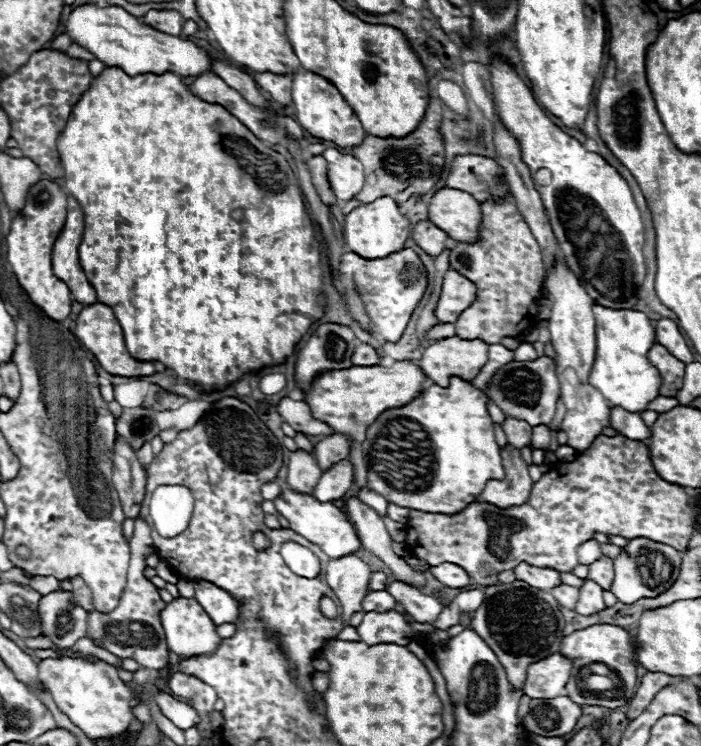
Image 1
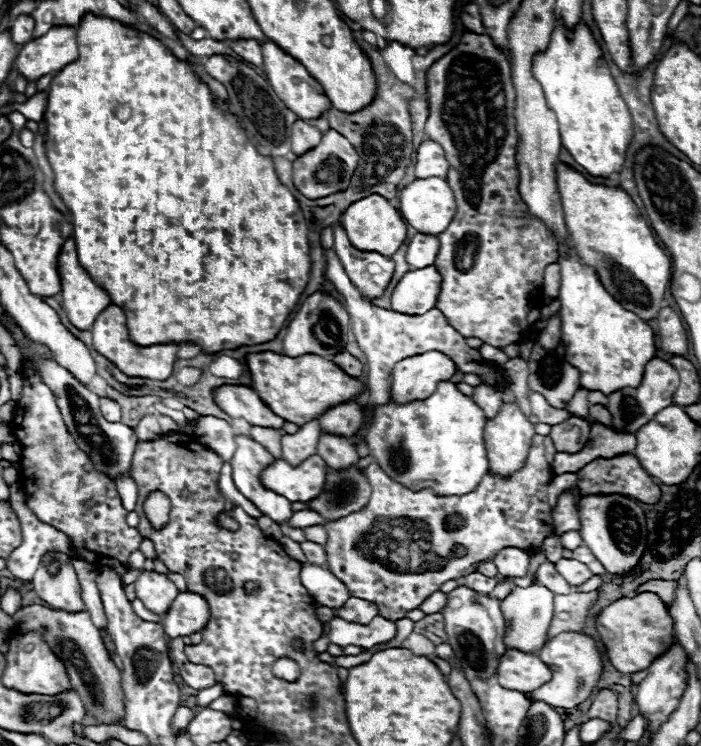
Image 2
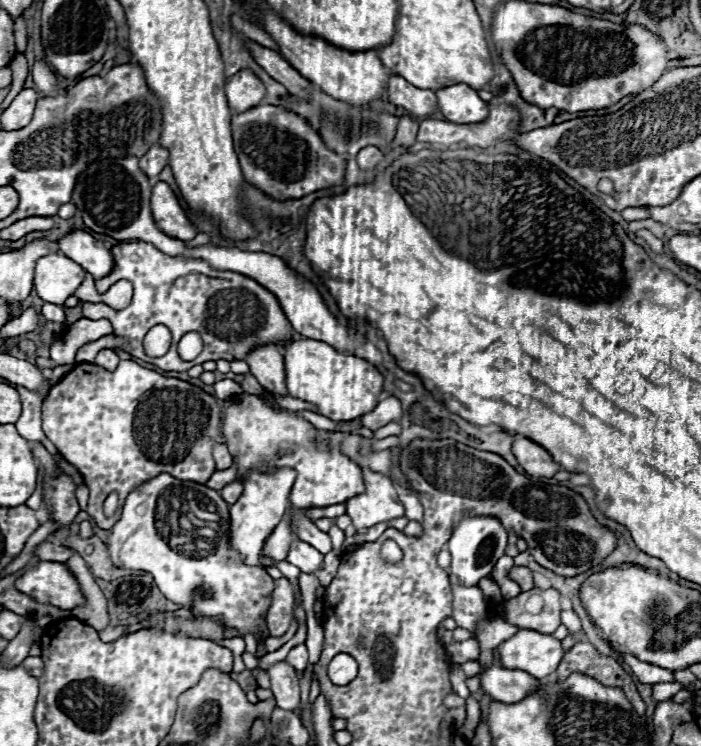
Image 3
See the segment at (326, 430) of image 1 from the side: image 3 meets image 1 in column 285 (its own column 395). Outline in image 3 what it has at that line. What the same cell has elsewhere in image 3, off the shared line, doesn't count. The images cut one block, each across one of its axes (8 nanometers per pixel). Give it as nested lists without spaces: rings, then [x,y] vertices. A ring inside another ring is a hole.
[[[390,396],[390,398],[382,400],[382,402],[378,402],[378,404],[374,406],[374,410],[370,410],[368,414],[364,414],[364,416],[360,416],[358,420],[352,420],[352,422],[360,422],[362,426],[366,426],[366,428],[370,428],[370,430],[376,430],[376,428],[380,428],[380,426],[386,426],[386,424],[392,422],[392,420],[396,422],[400,416],[402,416],[402,408],[400,408],[398,398]]]

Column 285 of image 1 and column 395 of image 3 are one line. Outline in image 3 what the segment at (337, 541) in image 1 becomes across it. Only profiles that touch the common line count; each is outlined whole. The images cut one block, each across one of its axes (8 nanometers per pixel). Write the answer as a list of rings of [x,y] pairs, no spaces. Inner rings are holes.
[[[362,466],[364,474],[364,492],[362,496],[354,496],[354,500],[346,500],[346,516],[352,518],[356,530],[370,528],[380,522],[388,522],[404,514],[404,506],[398,500],[396,488],[388,476],[378,472],[370,472],[370,468]]]

